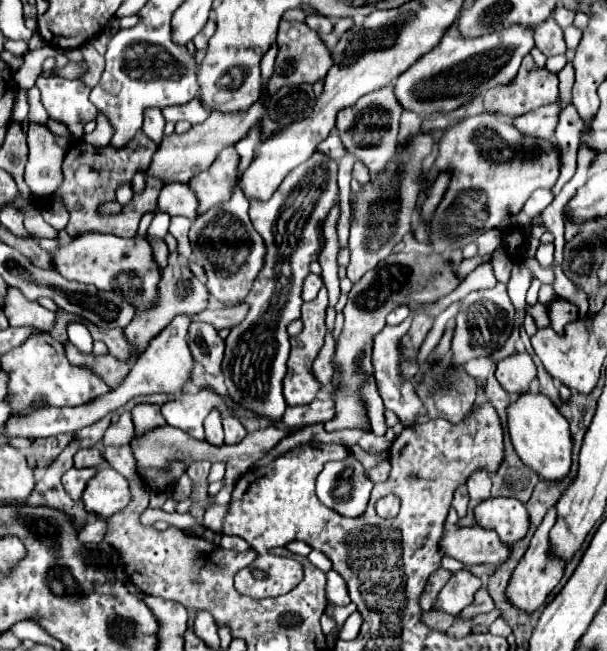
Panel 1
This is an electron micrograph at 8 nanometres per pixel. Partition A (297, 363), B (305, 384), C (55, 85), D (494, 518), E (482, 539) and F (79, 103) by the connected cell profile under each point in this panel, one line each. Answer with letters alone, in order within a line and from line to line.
A B
C F
D
E

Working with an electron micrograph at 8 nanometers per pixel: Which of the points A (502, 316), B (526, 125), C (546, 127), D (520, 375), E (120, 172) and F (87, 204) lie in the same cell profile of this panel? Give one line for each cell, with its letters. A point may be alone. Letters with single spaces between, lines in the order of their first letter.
A
B C
D
E F

